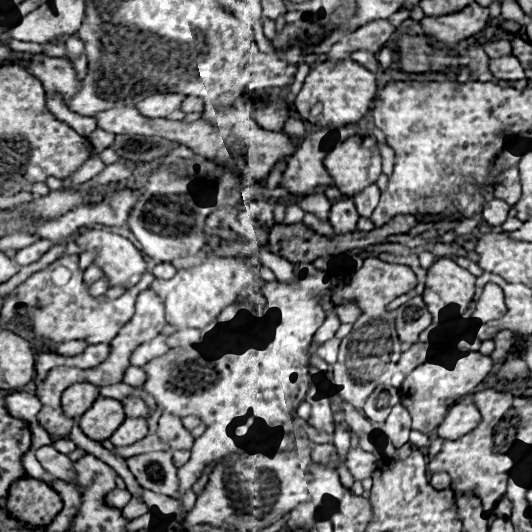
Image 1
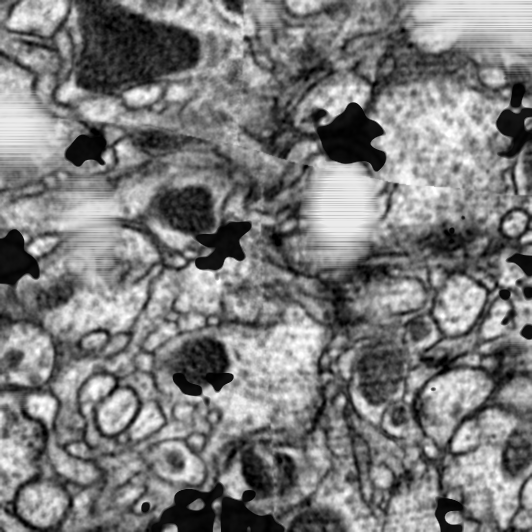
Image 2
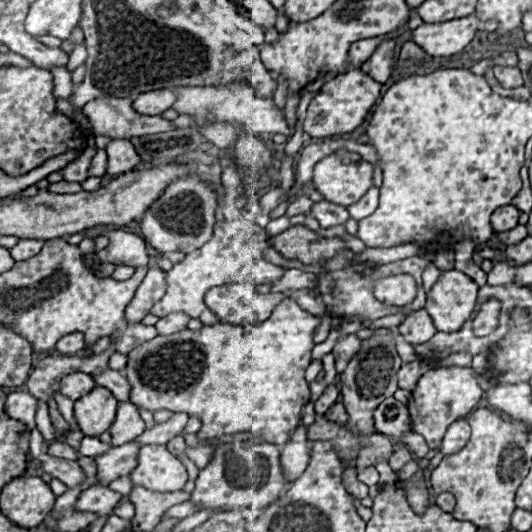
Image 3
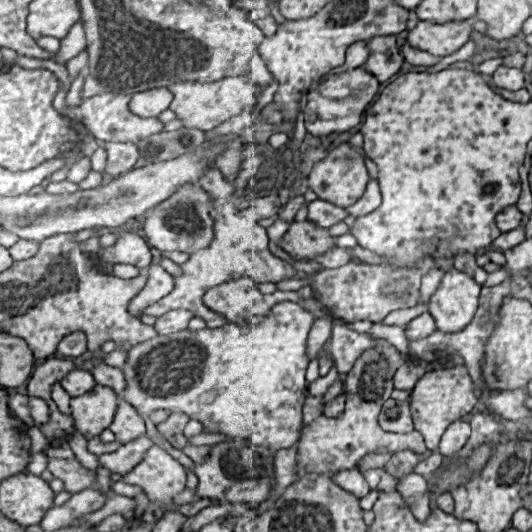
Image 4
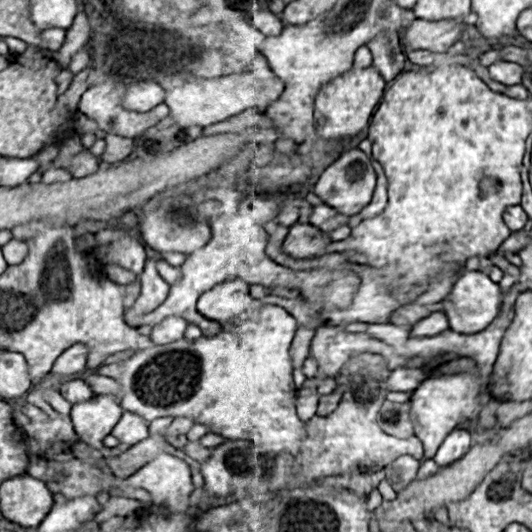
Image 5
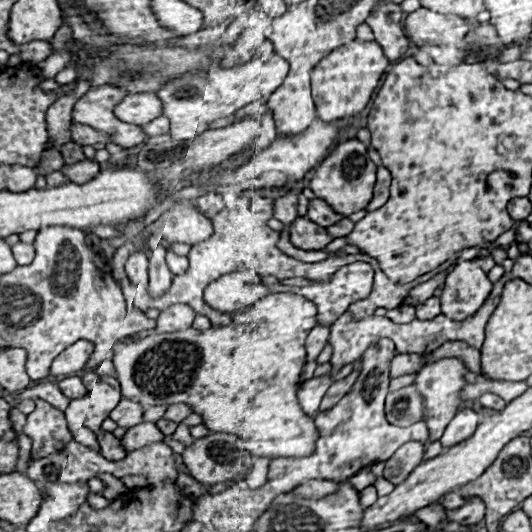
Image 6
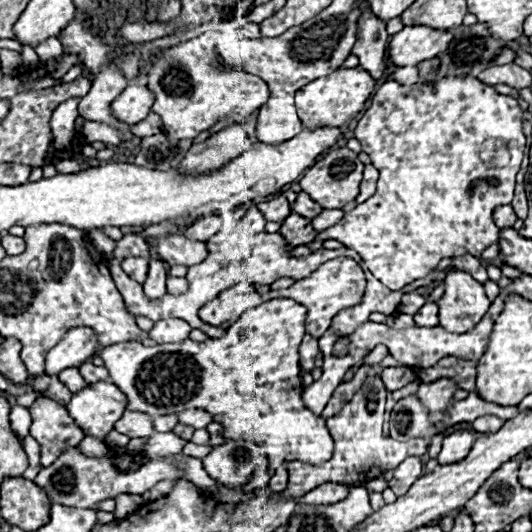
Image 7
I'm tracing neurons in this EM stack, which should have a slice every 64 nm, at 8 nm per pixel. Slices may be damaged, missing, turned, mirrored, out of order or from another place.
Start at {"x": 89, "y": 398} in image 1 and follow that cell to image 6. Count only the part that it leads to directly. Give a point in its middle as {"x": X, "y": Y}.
{"x": 72, "y": 387}

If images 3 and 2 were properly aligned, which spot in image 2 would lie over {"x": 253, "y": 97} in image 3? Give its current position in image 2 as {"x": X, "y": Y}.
{"x": 242, "y": 91}

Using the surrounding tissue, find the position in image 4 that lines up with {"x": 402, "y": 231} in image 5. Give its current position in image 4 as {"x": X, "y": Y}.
{"x": 396, "y": 227}

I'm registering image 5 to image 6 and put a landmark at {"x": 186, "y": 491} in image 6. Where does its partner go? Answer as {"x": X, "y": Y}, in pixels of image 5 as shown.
{"x": 204, "y": 503}

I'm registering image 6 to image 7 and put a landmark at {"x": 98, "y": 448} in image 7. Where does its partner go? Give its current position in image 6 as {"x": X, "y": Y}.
{"x": 93, "y": 433}

